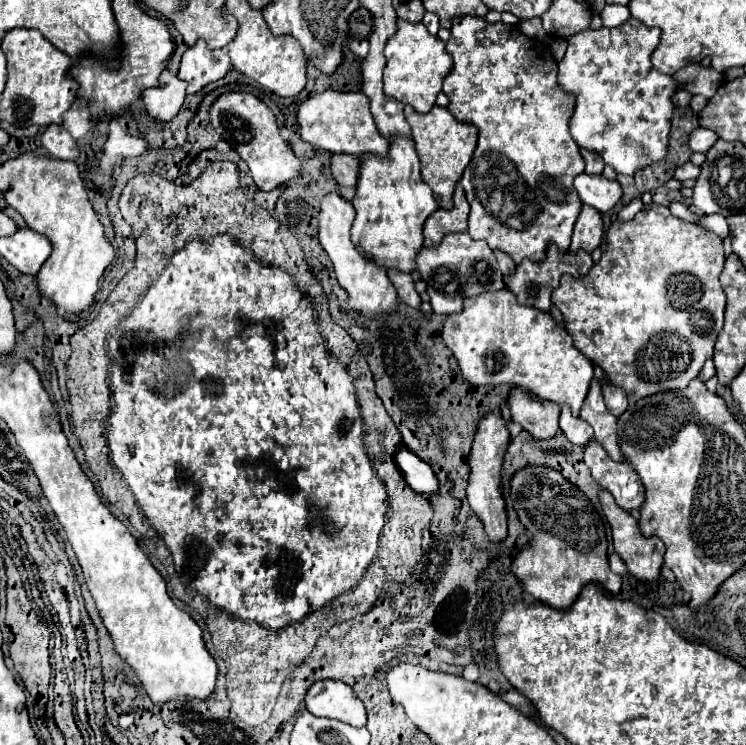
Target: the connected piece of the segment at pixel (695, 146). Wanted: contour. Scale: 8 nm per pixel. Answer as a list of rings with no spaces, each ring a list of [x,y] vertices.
[[[696,128],[690,138],[688,138],[688,146],[692,152],[708,152],[708,148],[718,140],[716,132],[706,130],[706,128]]]

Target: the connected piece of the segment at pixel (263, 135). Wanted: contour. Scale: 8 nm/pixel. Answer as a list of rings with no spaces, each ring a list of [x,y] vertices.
[[[226,92],[218,96],[210,106],[210,124],[248,164],[252,180],[260,190],[274,190],[276,186],[298,176],[300,160],[294,156],[288,142],[280,136],[274,114],[254,94]]]

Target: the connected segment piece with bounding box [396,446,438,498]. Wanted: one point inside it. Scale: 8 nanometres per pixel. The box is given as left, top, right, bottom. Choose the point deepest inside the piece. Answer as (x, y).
(418, 474)

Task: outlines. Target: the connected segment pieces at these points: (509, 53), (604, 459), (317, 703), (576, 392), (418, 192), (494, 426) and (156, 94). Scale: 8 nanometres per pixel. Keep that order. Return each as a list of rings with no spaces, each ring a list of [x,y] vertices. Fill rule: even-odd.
[[[462,16],[462,18],[456,18],[454,24],[452,24],[452,30],[450,30],[450,40],[446,42],[446,50],[448,54],[452,56],[454,60],[454,68],[452,72],[444,78],[444,84],[442,84],[442,90],[444,94],[450,98],[450,104],[448,104],[448,110],[454,114],[454,118],[462,120],[462,122],[470,122],[478,128],[478,146],[472,154],[472,160],[470,164],[466,166],[464,174],[462,174],[462,186],[466,190],[466,198],[468,198],[468,204],[470,204],[470,218],[468,218],[468,234],[472,238],[482,238],[488,242],[490,248],[498,248],[502,252],[506,252],[508,256],[512,256],[512,260],[516,264],[520,264],[524,258],[530,258],[534,262],[540,262],[544,258],[544,248],[554,242],[558,248],[564,248],[568,250],[568,240],[572,236],[572,228],[574,228],[574,220],[576,220],[576,212],[580,212],[580,198],[578,198],[578,192],[574,190],[572,186],[572,180],[574,176],[582,174],[584,172],[584,160],[580,156],[580,148],[578,144],[572,140],[570,136],[570,130],[568,130],[568,120],[572,116],[572,108],[574,108],[574,96],[572,94],[566,94],[560,86],[558,86],[558,80],[556,80],[556,72],[558,72],[558,66],[556,66],[556,60],[554,56],[550,54],[550,46],[544,44],[544,42],[536,42],[528,36],[524,36],[516,26],[506,26],[504,22],[496,22],[496,24],[488,24],[484,18],[476,18],[476,16]]]
[[[590,440],[584,448],[584,462],[592,472],[592,478],[606,490],[612,492],[616,504],[624,510],[638,510],[644,500],[644,486],[636,476],[634,468],[626,462],[614,462],[608,458],[604,448]]]
[[[318,680],[306,692],[306,708],[324,718],[336,718],[354,728],[366,724],[366,710],[354,690],[340,680]]]
[[[506,288],[464,298],[462,312],[446,316],[442,338],[468,382],[520,386],[540,400],[568,404],[572,414],[578,416],[594,376],[592,362],[576,350],[572,336],[550,314],[516,304]]]
[[[392,138],[388,156],[364,154],[360,158],[360,174],[352,204],[356,208],[352,224],[354,246],[368,260],[384,268],[396,268],[400,272],[416,270],[414,258],[422,246],[422,226],[424,220],[438,208],[438,202],[434,200],[432,190],[422,182],[420,158],[412,138]]]
[[[488,414],[484,420],[478,422],[478,432],[472,444],[470,452],[470,484],[468,484],[468,502],[472,510],[478,514],[478,518],[484,524],[484,530],[490,538],[490,542],[500,544],[506,538],[506,508],[504,508],[504,498],[500,492],[500,470],[502,470],[502,458],[508,446],[508,428],[502,416],[498,414]]]
[[[164,70],[158,78],[158,86],[142,92],[142,102],[150,116],[168,122],[182,108],[184,96],[186,96],[186,82],[180,80],[176,74],[172,74],[170,70]]]

